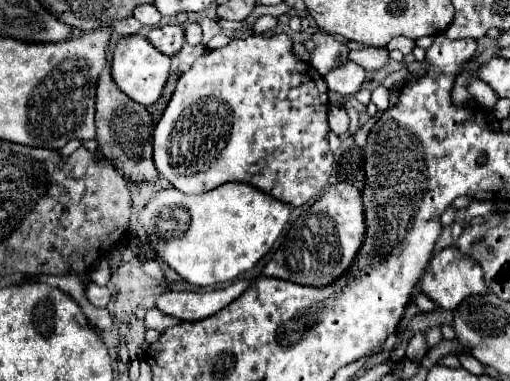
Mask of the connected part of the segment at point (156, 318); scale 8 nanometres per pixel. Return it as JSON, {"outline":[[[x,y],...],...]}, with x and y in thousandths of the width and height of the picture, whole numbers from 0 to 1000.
{"outline":[[[304,806],[290,814],[284,827],[282,843],[286,853],[286,866],[300,861],[310,866],[312,871],[320,871],[324,864],[355,848],[355,840],[320,824]]]}

